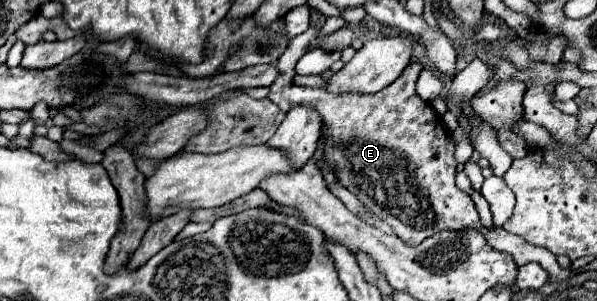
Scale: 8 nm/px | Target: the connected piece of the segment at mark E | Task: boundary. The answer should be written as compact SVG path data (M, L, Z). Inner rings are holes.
M309 28L289 42L287 52L283 52L283 56L277 60L279 76L275 84L269 86L269 98L285 114L293 104L311 104L311 108L319 112L323 120L323 156L331 160L331 168L335 168L335 176L341 186L355 194L367 210L385 220L407 244L421 244L427 236L441 228L461 230L473 226L485 234L489 246L511 254L517 266L539 262L549 272L549 284L563 282L571 276L571 272L559 268L555 254L551 254L547 248L533 246L521 236L509 234L503 228L487 230L481 226L471 196L455 186L455 140L451 134L447 134L447 128L435 114L433 106L421 100L415 90L423 68L419 62L409 64L393 84L377 94L335 96L323 88L295 86L292 78L296 74L296 63L317 32L317 28Z

